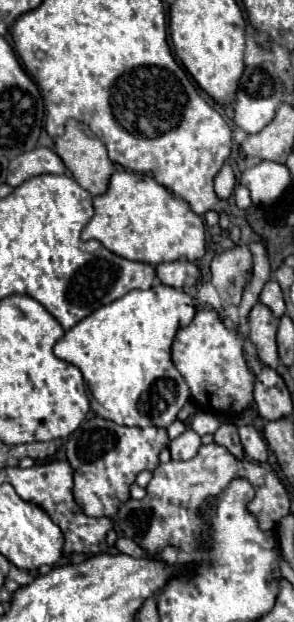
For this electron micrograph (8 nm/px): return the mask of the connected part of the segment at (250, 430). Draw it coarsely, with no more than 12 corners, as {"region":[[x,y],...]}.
{"region":[[252,425],[238,427],[244,453],[266,463],[268,447]]}

